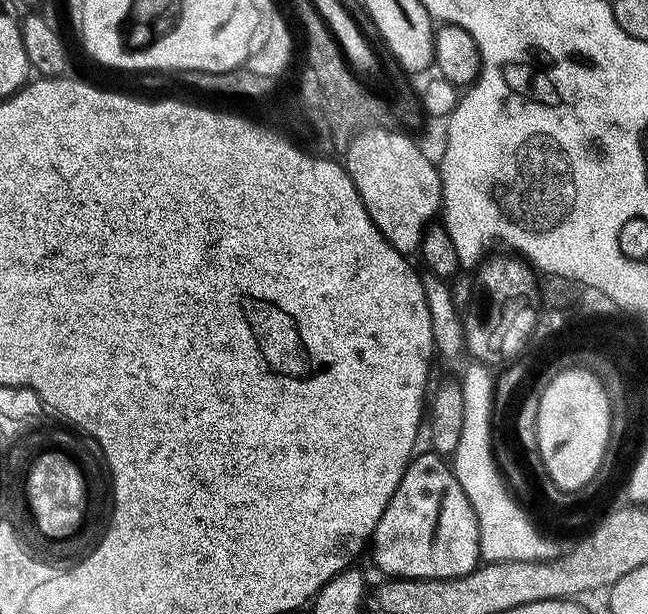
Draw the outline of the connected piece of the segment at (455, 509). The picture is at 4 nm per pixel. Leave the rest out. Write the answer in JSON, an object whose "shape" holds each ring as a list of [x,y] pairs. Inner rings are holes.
{"shape":[[[457,480],[442,497],[440,508],[440,516],[436,516],[436,533],[434,533],[432,548],[429,552],[414,550],[414,574],[411,579],[455,580],[465,575],[469,567],[467,564],[472,559],[476,560],[481,555],[479,520]]]}

